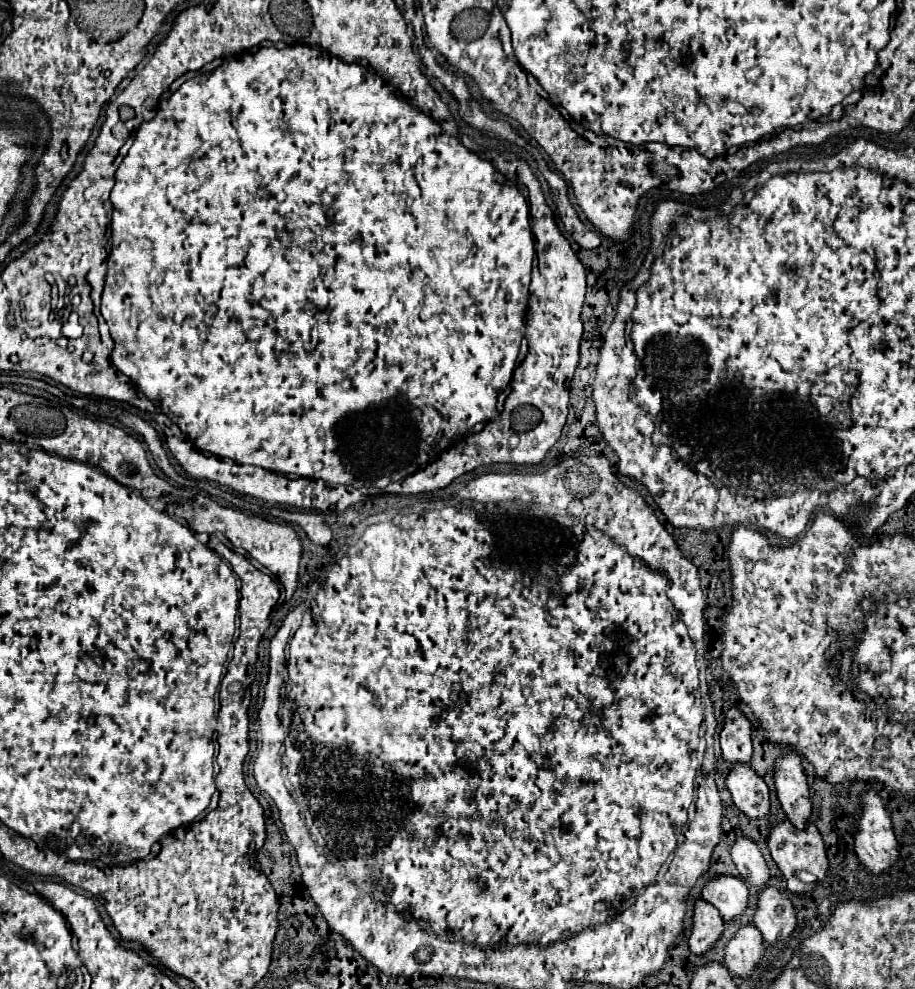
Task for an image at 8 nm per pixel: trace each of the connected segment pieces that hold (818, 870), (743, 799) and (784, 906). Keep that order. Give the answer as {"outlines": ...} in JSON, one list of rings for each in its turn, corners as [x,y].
{"outlines":[[[[781,821],[775,827],[769,829],[769,837],[767,837],[767,847],[769,853],[773,857],[773,861],[777,863],[777,867],[781,869],[785,881],[787,881],[787,889],[793,893],[807,893],[811,891],[811,883],[805,883],[799,879],[797,871],[807,871],[811,875],[815,875],[819,881],[825,877],[827,873],[827,855],[825,855],[825,845],[821,839],[821,833],[817,831],[817,827],[813,823],[807,823],[807,827],[803,831],[795,829],[795,825],[791,825],[791,821]]],[[[749,763],[731,765],[725,785],[733,797],[733,803],[751,819],[765,817],[769,813],[769,789],[767,783],[751,769]]],[[[763,887],[757,893],[757,909],[755,909],[755,927],[761,931],[767,943],[775,943],[785,939],[795,929],[795,909],[789,897],[777,887]]]]}

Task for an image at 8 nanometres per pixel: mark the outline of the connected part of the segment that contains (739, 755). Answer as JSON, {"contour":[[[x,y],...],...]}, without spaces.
{"contour":[[[737,705],[725,713],[725,725],[721,731],[721,751],[727,763],[751,759],[751,723]]]}

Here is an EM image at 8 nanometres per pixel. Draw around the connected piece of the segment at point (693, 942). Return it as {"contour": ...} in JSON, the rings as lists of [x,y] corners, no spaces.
{"contour":[[[697,899],[693,909],[693,931],[689,937],[691,951],[697,955],[705,953],[707,949],[713,947],[713,943],[721,937],[721,933],[723,933],[723,919],[719,911],[711,903]]]}

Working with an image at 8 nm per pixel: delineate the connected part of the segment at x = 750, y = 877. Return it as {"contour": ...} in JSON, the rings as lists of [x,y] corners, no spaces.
{"contour":[[[737,835],[731,845],[731,859],[737,865],[741,879],[753,887],[767,885],[769,869],[767,863],[755,845],[755,841],[747,835]]]}

